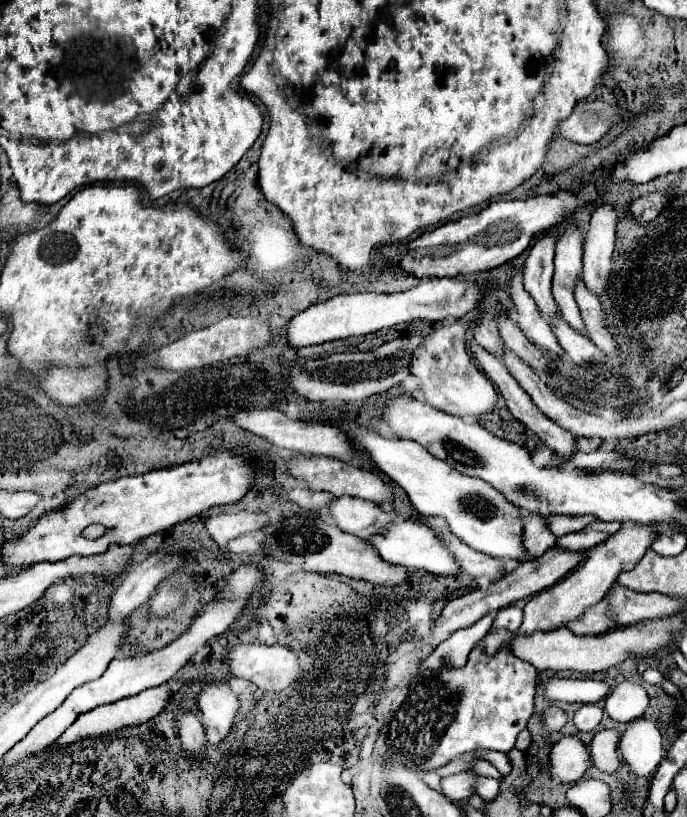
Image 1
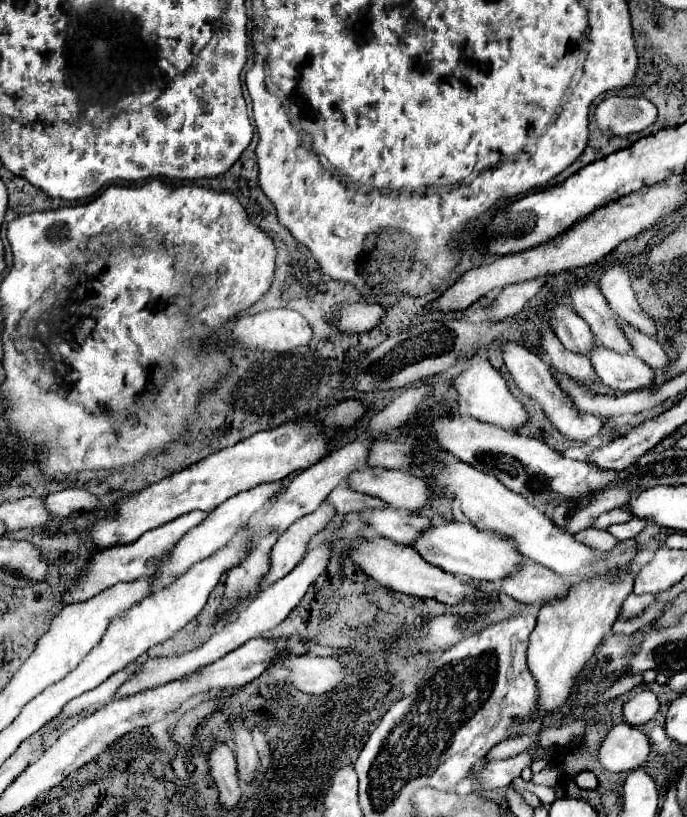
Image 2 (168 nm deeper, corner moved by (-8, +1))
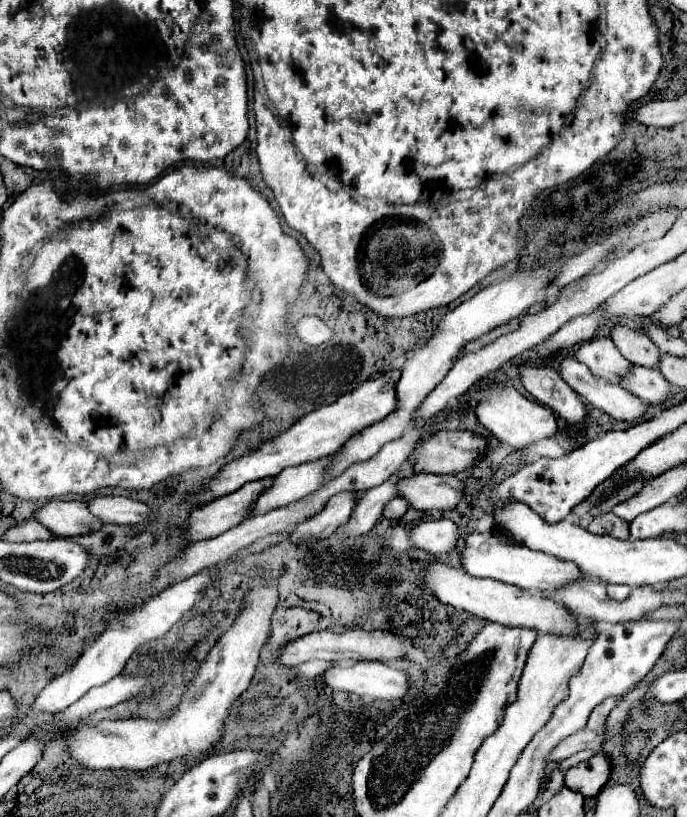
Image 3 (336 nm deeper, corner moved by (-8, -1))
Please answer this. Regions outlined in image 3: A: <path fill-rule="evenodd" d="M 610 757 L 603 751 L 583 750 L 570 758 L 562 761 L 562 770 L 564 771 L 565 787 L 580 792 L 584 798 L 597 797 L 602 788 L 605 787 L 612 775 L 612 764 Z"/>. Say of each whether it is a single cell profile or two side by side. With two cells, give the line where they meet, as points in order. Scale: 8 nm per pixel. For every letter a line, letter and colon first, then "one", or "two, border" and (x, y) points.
A: two, border (596, 751), (582, 761), (574, 763), (564, 772)

